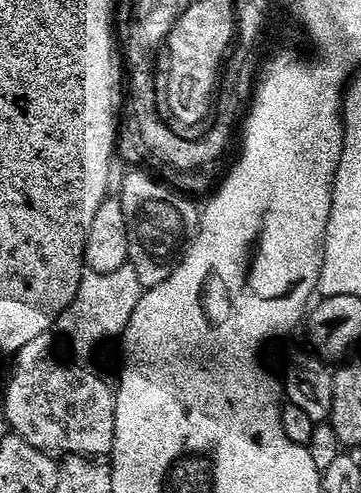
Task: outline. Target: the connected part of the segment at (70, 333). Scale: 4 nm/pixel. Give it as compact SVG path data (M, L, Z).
M127 263L116 271L98 274L85 270L82 274L80 286L71 303L64 309L55 321L55 330L68 339L68 343L78 361L86 361L106 339L121 336L128 318L132 315L133 308L139 302L140 295L144 292L141 283L136 277L133 265Z

